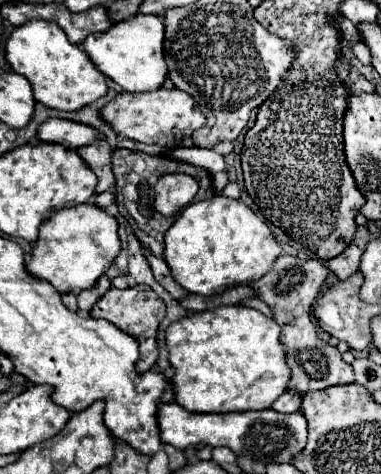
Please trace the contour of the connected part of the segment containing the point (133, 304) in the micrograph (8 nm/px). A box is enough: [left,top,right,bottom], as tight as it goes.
[92,284,166,372]

